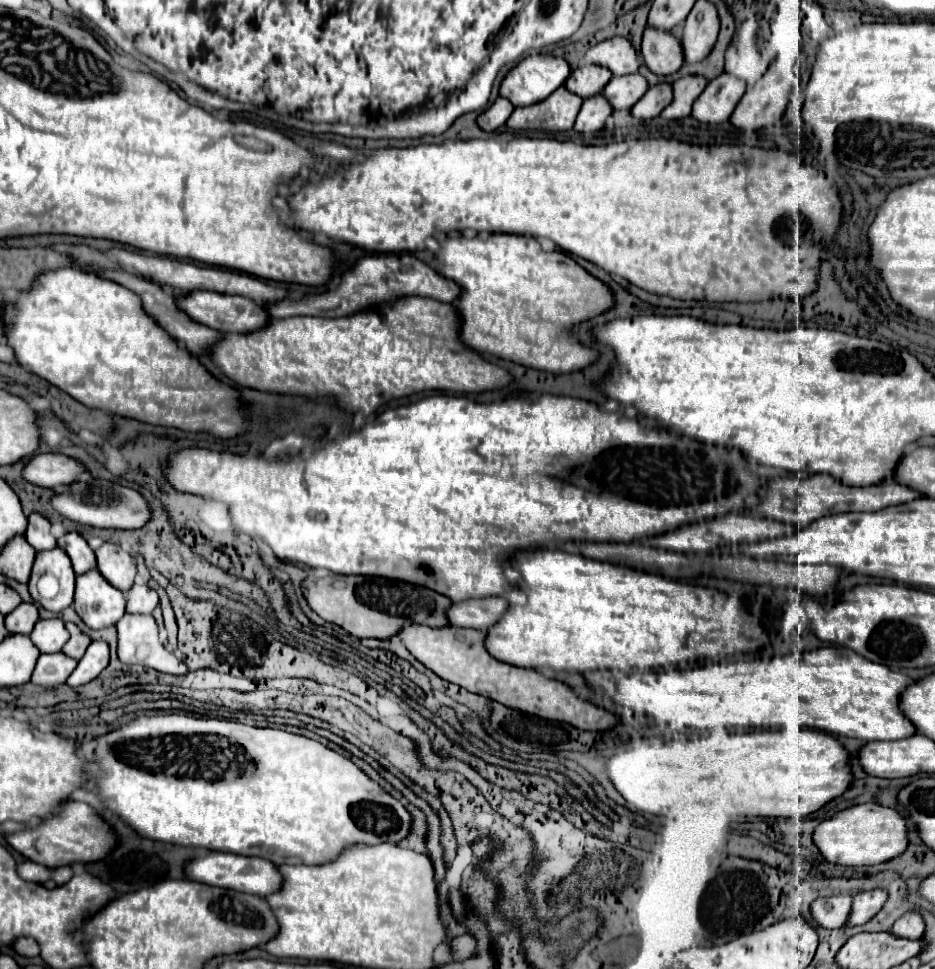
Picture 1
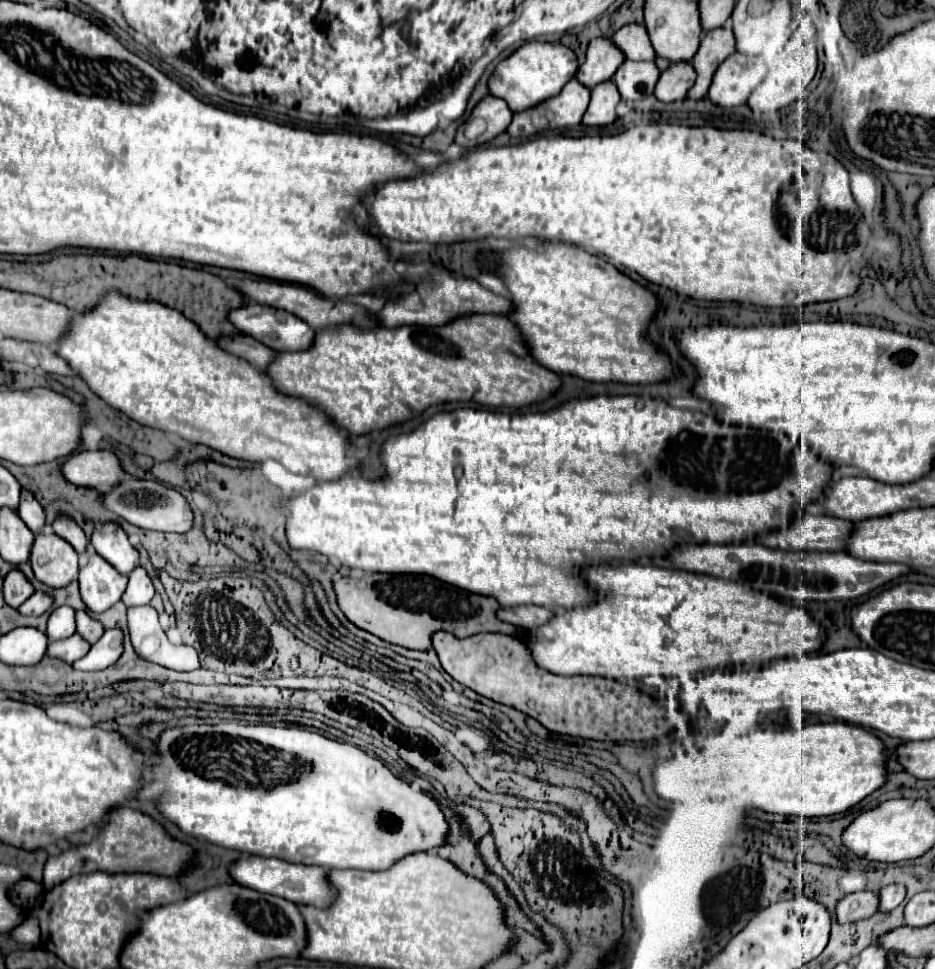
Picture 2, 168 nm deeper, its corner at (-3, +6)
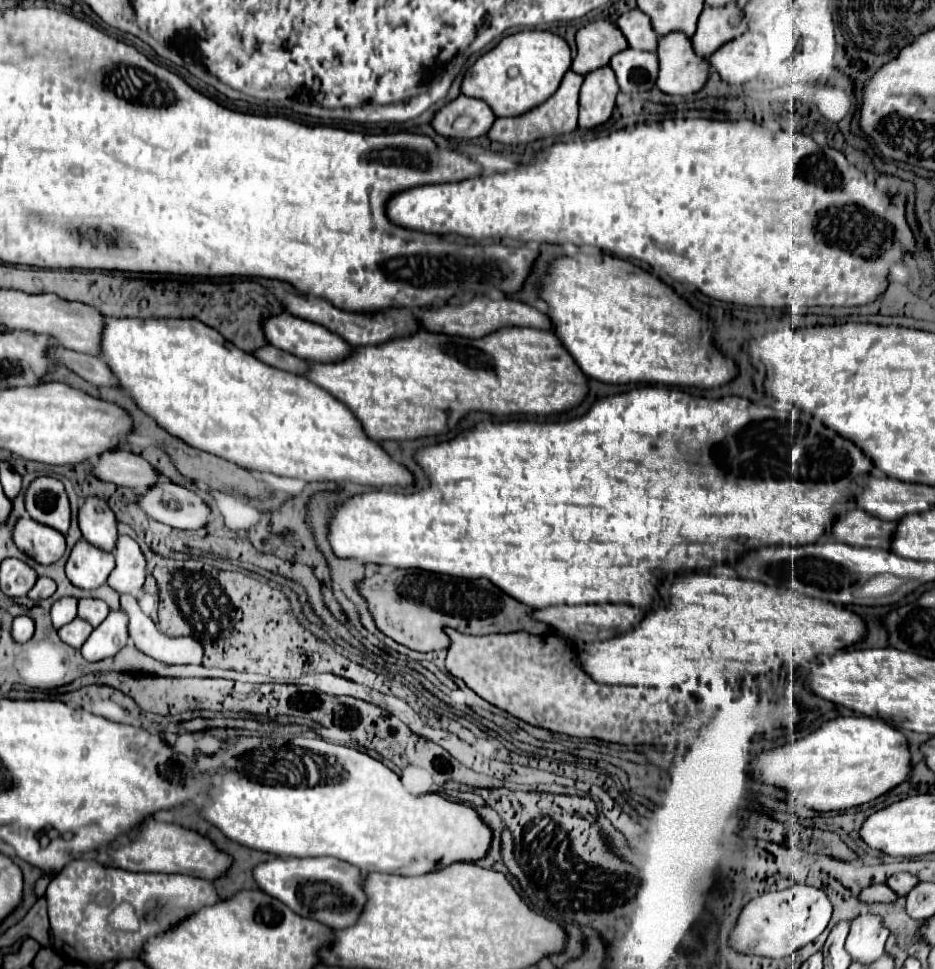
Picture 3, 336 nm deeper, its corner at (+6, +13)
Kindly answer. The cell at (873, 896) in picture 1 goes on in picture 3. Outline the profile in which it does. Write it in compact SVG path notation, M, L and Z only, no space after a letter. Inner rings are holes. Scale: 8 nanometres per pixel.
M896 873L892 875L888 881L886 881L888 887L894 887L894 891L898 895L908 895L916 885L918 885L918 877L916 875L910 875L910 873Z

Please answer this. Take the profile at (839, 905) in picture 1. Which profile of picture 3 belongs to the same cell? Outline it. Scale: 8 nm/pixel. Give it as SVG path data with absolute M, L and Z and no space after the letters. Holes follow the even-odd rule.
M872 885L862 891L860 895L862 901L880 901L880 903L890 903L896 901L898 895L888 887L888 885Z

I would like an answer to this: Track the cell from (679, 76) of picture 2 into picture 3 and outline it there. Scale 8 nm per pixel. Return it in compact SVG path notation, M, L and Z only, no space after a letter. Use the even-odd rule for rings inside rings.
M670 33L658 41L660 75L656 85L668 95L692 95L698 93L710 75L710 61L694 55L690 37L682 33Z

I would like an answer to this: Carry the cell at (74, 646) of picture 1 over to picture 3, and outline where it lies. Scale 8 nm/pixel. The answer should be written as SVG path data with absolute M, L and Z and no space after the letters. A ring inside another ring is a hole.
M80 599L78 601L78 617L88 619L94 627L110 613L108 605L102 599Z

